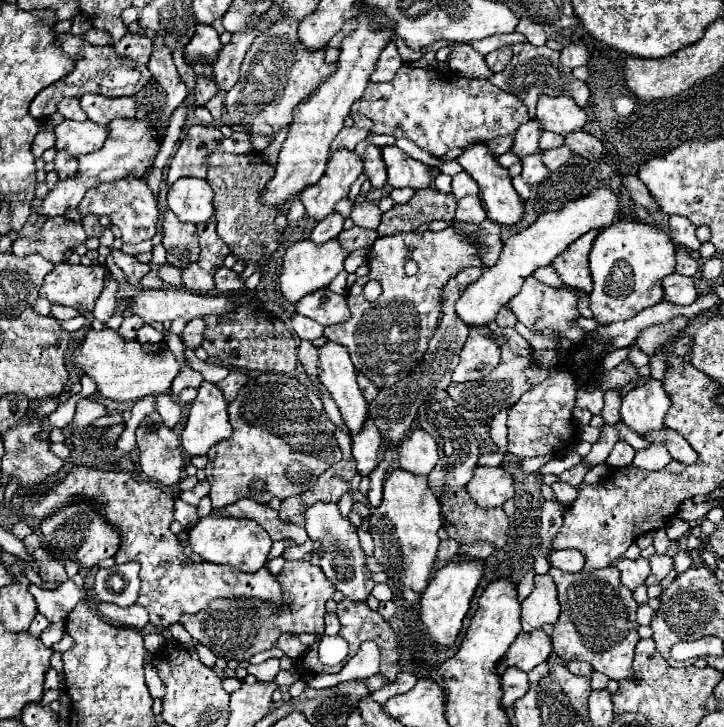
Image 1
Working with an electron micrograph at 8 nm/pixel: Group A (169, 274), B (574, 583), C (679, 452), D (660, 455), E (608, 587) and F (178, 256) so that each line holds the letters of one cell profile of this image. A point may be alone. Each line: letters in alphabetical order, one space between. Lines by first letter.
A
B E
C
D
F

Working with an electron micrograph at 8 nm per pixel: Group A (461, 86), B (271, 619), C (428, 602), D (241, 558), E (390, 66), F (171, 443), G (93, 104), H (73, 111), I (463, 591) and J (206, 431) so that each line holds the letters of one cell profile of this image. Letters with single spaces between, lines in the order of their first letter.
A
B
C I
D
E
F
G
H
J

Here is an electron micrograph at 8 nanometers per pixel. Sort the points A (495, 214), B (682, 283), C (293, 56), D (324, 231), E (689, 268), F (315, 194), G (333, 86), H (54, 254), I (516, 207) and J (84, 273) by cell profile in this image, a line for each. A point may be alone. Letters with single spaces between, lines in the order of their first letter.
A I
B
C
D
E
F
G
H
J

